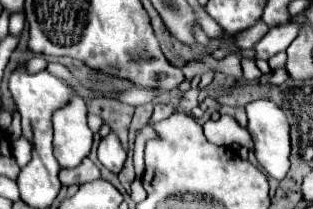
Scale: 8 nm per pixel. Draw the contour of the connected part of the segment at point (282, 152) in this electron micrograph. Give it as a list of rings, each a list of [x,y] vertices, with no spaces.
[[[271,100],[247,104],[247,132],[255,142],[255,156],[261,168],[275,180],[283,180],[289,168],[291,140],[289,122],[283,110]]]

